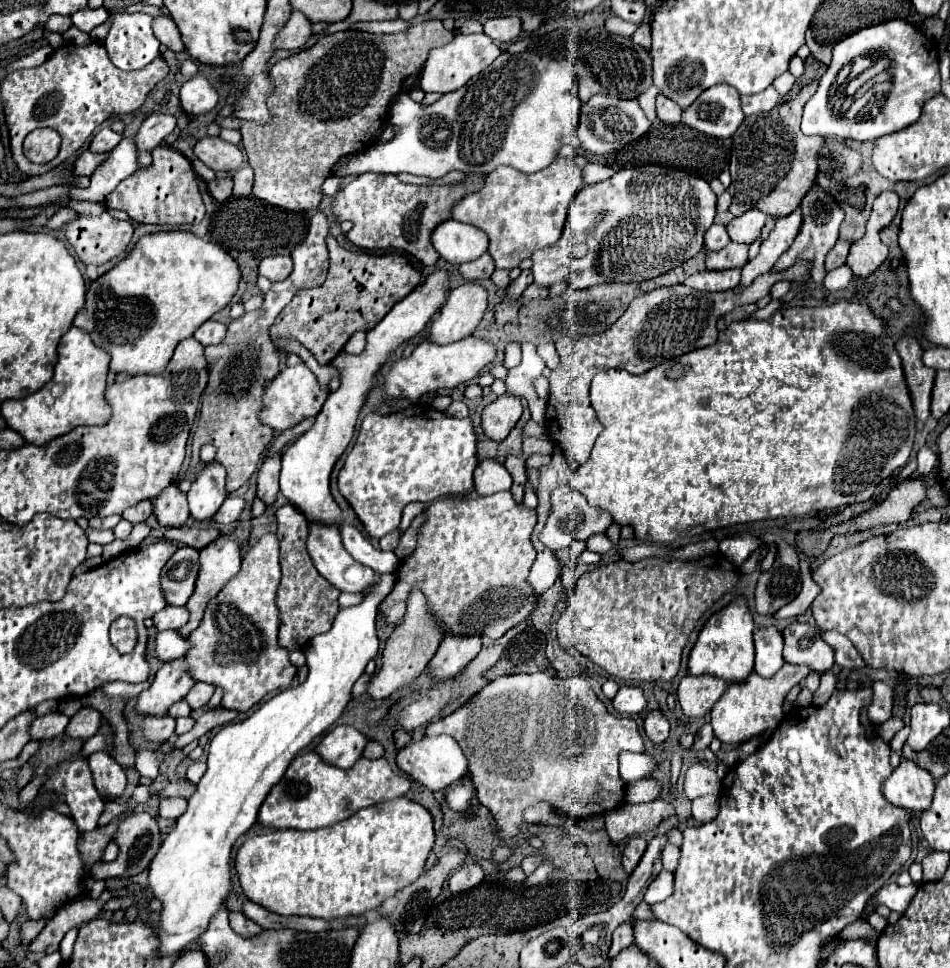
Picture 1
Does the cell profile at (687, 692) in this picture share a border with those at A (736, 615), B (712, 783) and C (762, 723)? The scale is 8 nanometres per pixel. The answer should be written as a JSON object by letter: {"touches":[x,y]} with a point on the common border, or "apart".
{"A":{"touches":[710,675]},"B":"apart","C":{"touches":[718,699]}}

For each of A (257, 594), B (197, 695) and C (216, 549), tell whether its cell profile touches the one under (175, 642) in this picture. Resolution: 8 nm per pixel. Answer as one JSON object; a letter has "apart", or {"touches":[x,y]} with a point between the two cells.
{"A":{"touches":[188,647]},"B":"apart","C":{"touches":[181,635]}}

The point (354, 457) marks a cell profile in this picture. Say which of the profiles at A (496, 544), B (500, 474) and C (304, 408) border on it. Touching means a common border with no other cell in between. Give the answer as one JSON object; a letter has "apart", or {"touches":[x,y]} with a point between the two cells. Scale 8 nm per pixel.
{"A":{"touches":[448,496]},"B":{"touches":[473,477]},"C":"apart"}

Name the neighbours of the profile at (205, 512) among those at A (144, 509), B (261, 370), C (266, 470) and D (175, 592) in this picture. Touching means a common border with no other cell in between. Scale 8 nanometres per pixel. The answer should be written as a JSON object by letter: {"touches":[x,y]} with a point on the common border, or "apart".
{"A":"apart","B":{"touches":[225,474]},"C":"apart","D":"apart"}

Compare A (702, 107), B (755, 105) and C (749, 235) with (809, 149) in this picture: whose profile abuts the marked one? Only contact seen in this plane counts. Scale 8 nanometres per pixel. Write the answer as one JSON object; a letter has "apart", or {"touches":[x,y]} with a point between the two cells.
{"A":{"touches":[739,126]},"B":{"touches":[763,112]},"C":{"touches":[753,207]}}

